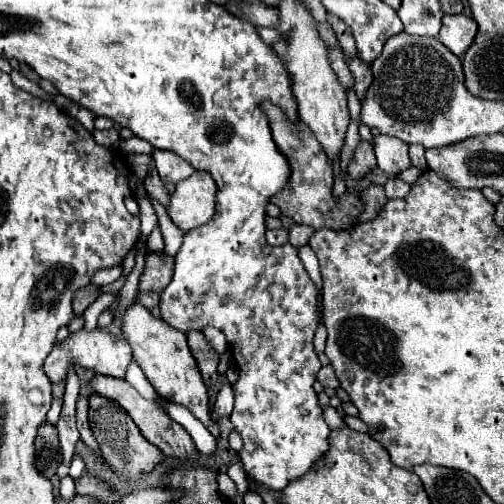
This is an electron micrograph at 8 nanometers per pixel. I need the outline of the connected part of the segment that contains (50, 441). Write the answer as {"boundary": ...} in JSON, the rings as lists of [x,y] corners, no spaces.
{"boundary":[[[42,423],[36,437],[36,451],[38,451],[38,457],[36,457],[38,469],[42,471],[42,475],[46,477],[56,475],[56,469],[62,463],[62,451],[58,443],[58,431],[54,425]]]}

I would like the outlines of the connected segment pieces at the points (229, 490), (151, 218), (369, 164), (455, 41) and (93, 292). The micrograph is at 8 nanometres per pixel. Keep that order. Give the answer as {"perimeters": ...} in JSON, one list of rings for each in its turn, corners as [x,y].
{"perimeters":[[[[220,471],[217,472],[217,483],[219,491],[222,493],[223,496],[227,498],[231,498],[236,495],[237,487],[232,479],[226,474],[221,473]]],[[[148,197],[138,199],[138,205],[140,205],[140,239],[148,239],[150,231],[158,225],[158,217],[156,217]]],[[[360,141],[358,147],[354,149],[354,155],[348,163],[348,177],[350,179],[360,179],[364,173],[368,173],[372,167],[376,165],[376,157],[374,157],[374,149],[370,143]]],[[[446,15],[438,39],[458,57],[462,57],[476,37],[476,21],[466,15]]],[[[86,285],[86,287],[78,289],[78,291],[74,291],[72,309],[74,309],[76,313],[84,313],[84,309],[86,309],[98,295],[100,295],[100,291],[98,291],[98,287],[94,287],[94,285]]]]}

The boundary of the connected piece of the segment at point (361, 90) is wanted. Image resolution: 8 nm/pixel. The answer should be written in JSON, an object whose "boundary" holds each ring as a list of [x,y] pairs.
{"boundary":[[[358,55],[352,57],[352,59],[346,57],[346,61],[348,61],[348,69],[350,69],[352,75],[354,75],[354,89],[356,89],[356,95],[362,97],[362,95],[366,93],[366,87],[370,87],[370,83],[372,83],[370,65],[364,63],[362,59],[358,59]]]}

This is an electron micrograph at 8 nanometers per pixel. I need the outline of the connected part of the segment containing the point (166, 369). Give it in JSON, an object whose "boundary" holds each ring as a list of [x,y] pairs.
{"boundary":[[[134,303],[126,315],[124,315],[124,335],[132,347],[132,355],[142,367],[144,375],[152,383],[154,391],[172,403],[184,405],[186,409],[192,411],[196,419],[200,419],[206,428],[217,439],[220,435],[219,426],[210,421],[210,407],[208,407],[208,389],[200,377],[200,371],[196,367],[196,361],[188,349],[186,335],[180,331],[174,331],[168,323],[162,323],[162,319],[154,317],[144,305]]]}

